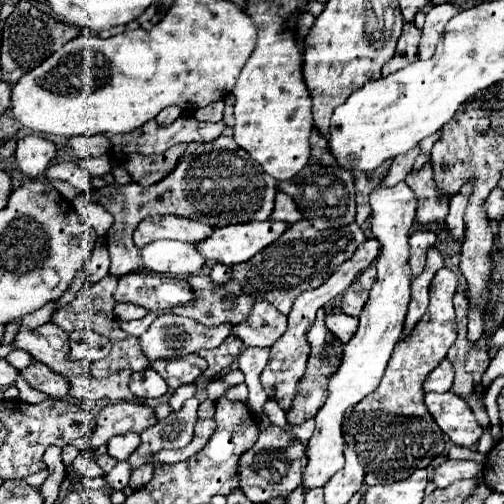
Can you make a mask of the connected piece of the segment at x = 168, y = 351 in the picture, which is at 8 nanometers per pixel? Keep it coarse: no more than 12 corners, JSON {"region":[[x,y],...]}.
{"region":[[160,315],[140,337],[148,361],[216,349],[230,325]]}

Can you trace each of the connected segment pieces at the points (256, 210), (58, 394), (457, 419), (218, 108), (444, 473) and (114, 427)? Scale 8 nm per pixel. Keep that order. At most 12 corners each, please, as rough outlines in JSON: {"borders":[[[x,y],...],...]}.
{"borders":[[[230,127],[188,145],[158,185],[90,193],[110,209],[118,277],[142,269],[132,233],[144,217],[212,227],[264,221],[276,179]],[[34,361],[20,375],[32,389],[64,399],[70,383]],[[426,393],[424,403],[454,445],[472,447],[482,427],[462,397]],[[216,101],[194,111],[198,121],[218,123],[224,113],[224,101]],[[448,459],[434,471],[436,487],[482,473],[478,461]],[[112,403],[96,415],[90,457],[120,433],[141,434],[154,425],[154,409]]]}

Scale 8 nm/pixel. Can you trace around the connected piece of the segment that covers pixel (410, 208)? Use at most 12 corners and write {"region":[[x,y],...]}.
{"region":[[370,193],[378,279],[328,381],[304,489],[344,467],[346,409],[372,393],[402,337],[416,195]]}

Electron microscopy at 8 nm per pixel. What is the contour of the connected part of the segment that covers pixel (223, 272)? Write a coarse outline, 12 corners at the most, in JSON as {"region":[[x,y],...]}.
{"region":[[216,263],[210,269],[214,285],[228,281],[230,267]]}

